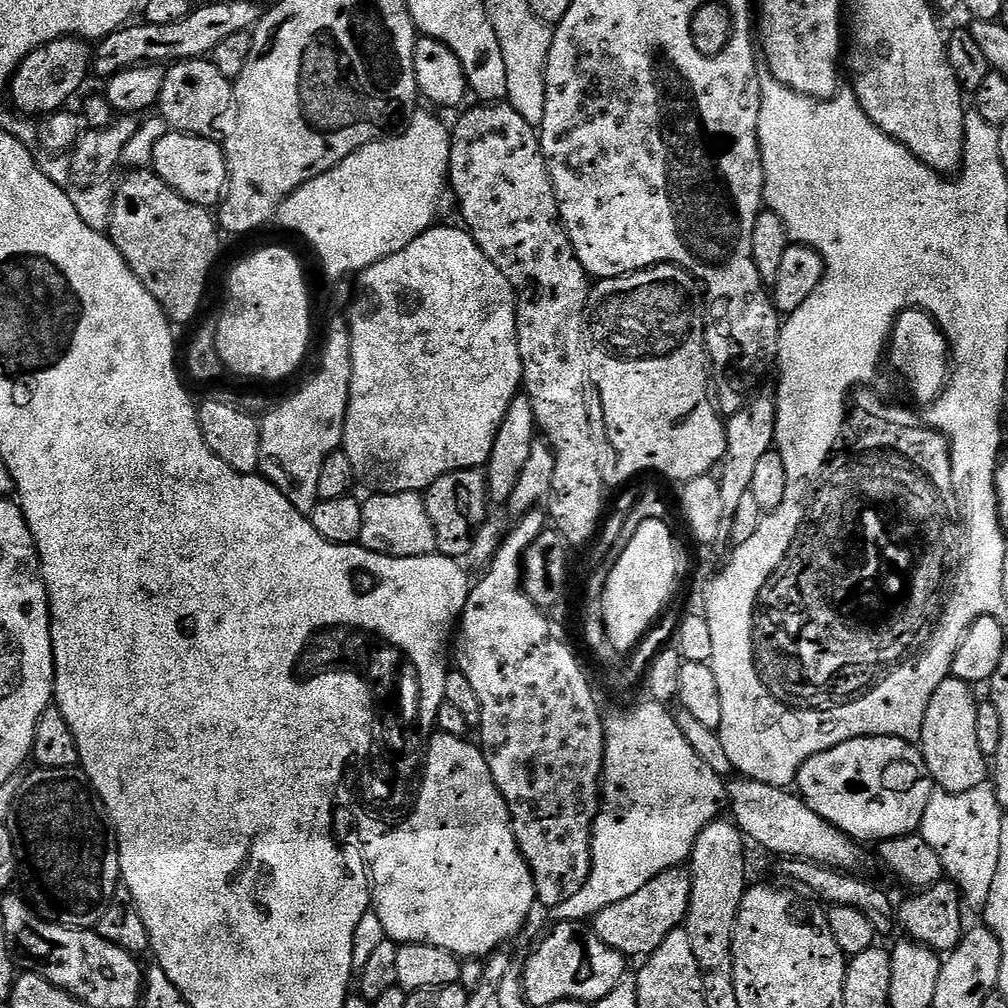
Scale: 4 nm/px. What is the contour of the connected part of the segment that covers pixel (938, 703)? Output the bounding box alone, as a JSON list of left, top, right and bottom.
[918,678,990,792]

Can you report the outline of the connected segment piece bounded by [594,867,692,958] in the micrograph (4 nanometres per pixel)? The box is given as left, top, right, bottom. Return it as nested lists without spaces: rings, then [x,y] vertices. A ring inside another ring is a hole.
[[[683,867],[671,868],[668,872],[658,874],[638,894],[630,894],[622,902],[614,906],[606,906],[594,918],[594,931],[606,946],[618,950],[625,958],[640,956],[647,958],[662,942],[666,942],[666,934],[670,934],[675,928],[681,927],[685,916],[688,915],[688,903],[690,902],[691,879],[686,875]]]

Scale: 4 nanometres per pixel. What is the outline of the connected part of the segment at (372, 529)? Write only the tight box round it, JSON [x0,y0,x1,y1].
[359,492,436,556]

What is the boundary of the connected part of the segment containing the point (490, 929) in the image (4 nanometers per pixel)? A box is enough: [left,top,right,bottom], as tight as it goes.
[358,735,537,958]

